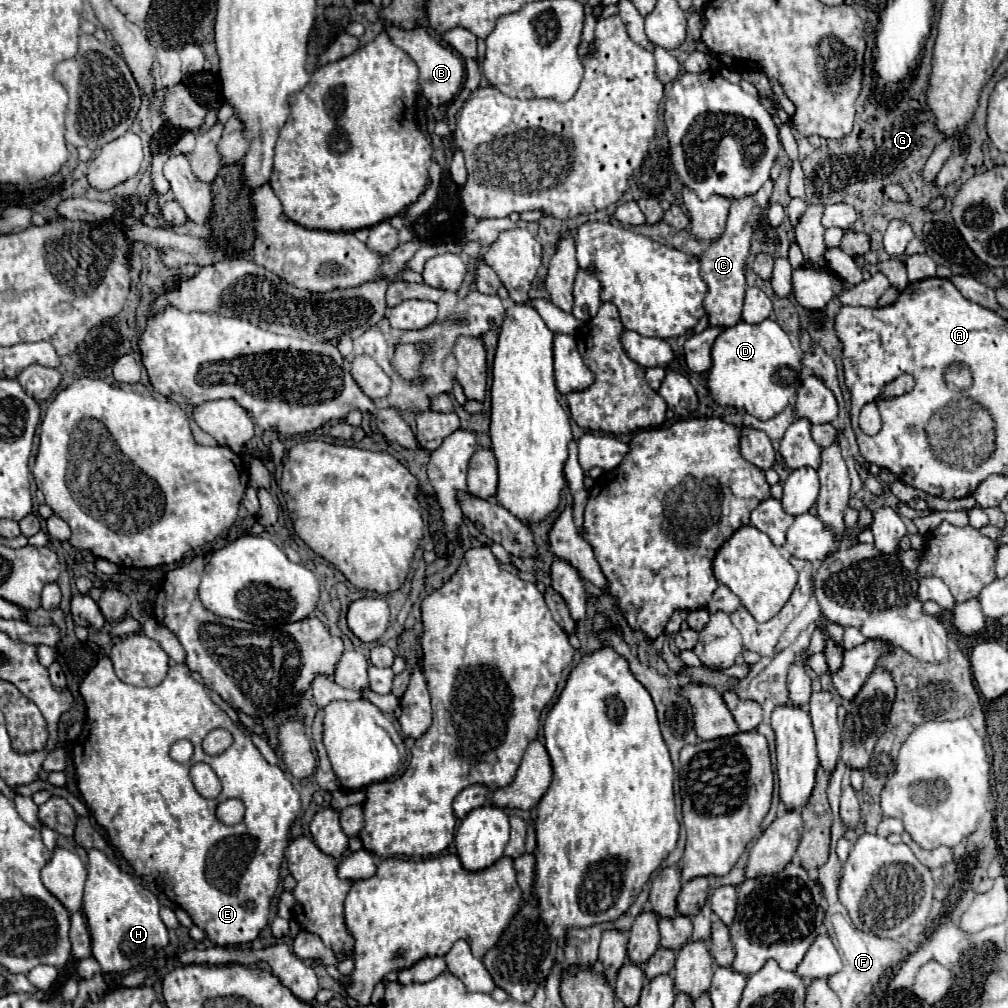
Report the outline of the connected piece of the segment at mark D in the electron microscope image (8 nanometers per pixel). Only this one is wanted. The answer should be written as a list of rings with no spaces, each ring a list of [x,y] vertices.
[[[768,318],[760,324],[740,320],[736,326],[724,330],[712,346],[708,388],[718,404],[744,410],[758,420],[768,420],[794,400],[800,388],[800,372],[800,350],[794,348],[790,336],[776,320]]]

